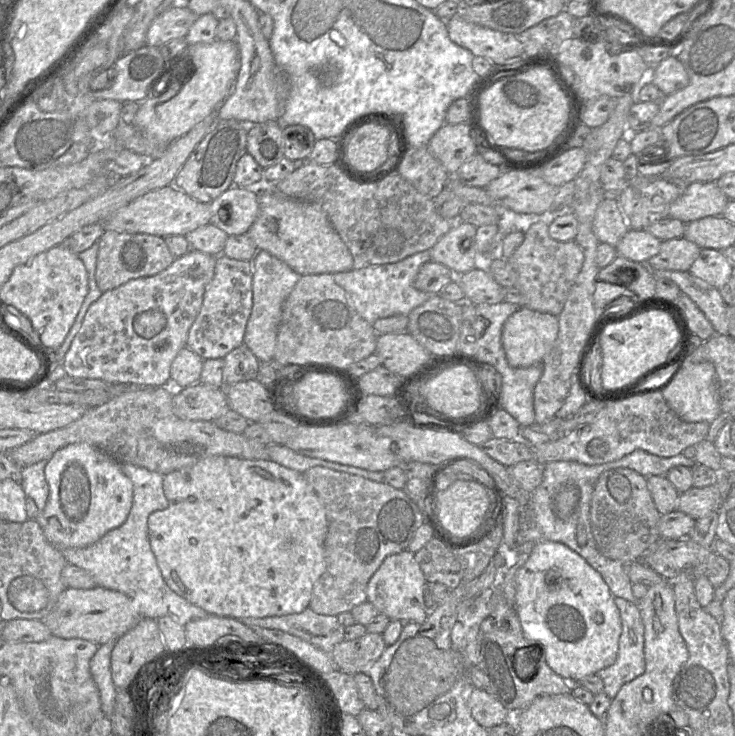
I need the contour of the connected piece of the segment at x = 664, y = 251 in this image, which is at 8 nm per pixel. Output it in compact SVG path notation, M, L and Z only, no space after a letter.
M684 237L662 241L657 255L646 263L651 271L689 271L701 252L695 243Z

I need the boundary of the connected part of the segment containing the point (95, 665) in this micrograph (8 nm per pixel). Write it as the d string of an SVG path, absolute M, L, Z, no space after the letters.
M117 640L99 645L90 659L90 672L99 690L101 712L109 717L114 711L116 688L111 675L111 653Z

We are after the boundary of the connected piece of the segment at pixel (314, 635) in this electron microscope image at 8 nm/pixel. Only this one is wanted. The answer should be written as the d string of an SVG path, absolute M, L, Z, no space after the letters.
M307 607L301 613L263 618L237 619L247 626L277 629L297 636L324 652L331 653L334 646L344 640L345 627L337 616L320 615Z

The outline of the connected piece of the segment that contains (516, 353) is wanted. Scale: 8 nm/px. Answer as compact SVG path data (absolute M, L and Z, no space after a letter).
M520 307L506 320L502 329L501 340L509 365L524 368L542 364L557 339L558 331L557 316Z

